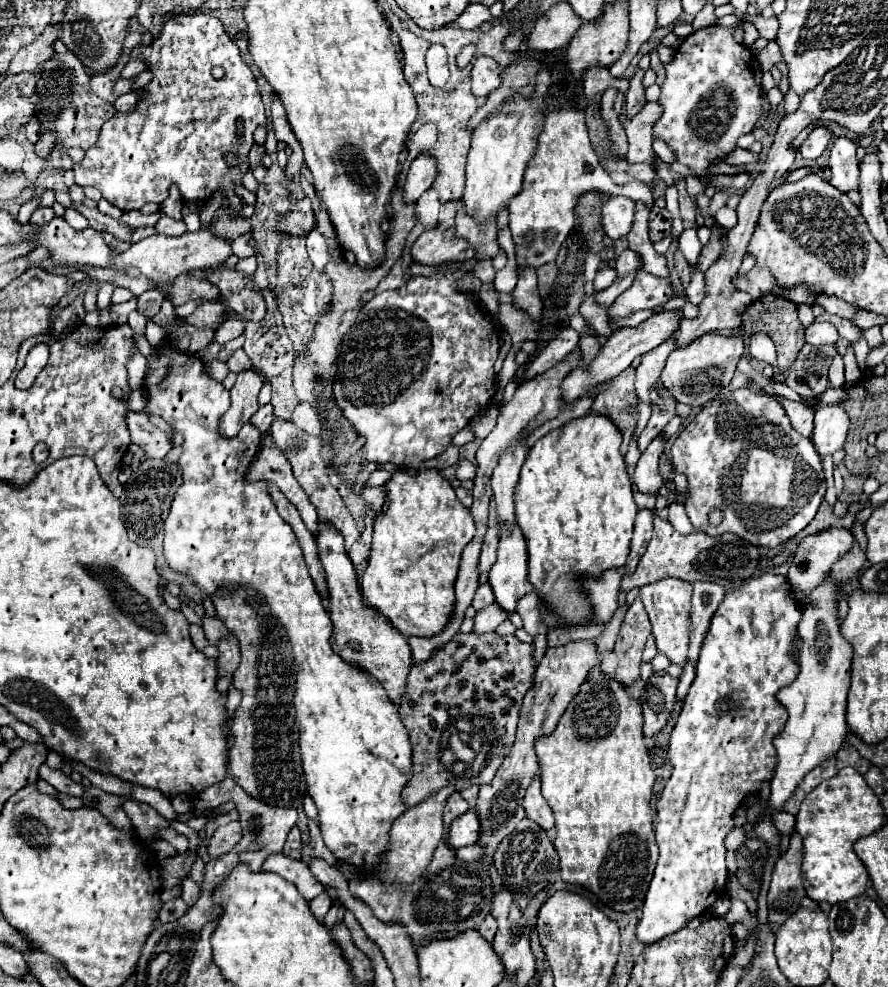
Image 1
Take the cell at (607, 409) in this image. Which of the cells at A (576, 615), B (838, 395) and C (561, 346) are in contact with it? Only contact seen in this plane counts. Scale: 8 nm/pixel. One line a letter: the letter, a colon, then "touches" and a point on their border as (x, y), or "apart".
A: touches (614, 426)
B: apart
C: apart

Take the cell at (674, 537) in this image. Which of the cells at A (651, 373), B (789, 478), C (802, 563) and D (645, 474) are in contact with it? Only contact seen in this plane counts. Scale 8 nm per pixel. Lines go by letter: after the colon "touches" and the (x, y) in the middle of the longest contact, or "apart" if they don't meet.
A: apart
B: touches (733, 533)
C: apart
D: apart

